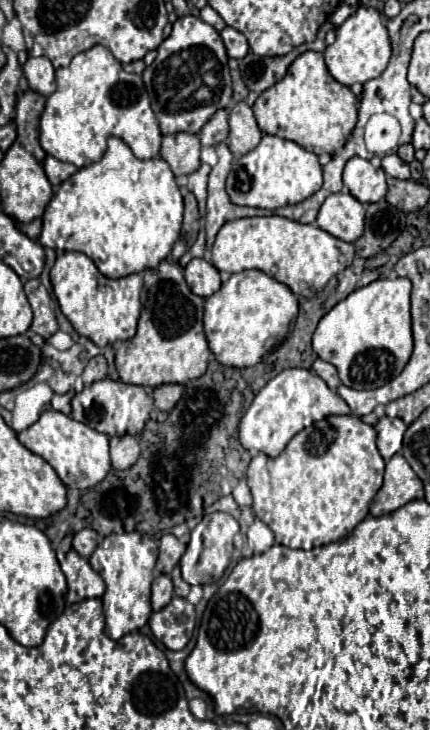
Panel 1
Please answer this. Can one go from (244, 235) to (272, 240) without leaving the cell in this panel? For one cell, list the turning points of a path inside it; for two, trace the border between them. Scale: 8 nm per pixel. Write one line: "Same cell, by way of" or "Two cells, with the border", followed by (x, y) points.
Same cell, by way of (260, 233)

